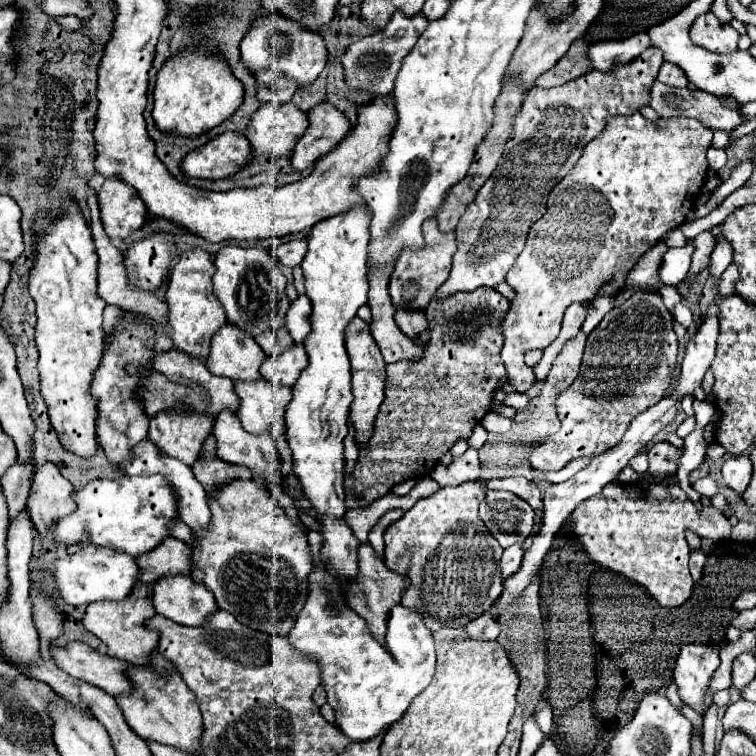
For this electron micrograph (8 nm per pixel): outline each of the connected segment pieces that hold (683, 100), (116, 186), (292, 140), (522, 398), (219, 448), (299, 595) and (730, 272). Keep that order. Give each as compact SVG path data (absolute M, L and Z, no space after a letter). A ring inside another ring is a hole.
M656 81L650 89L650 107L662 117L662 119L672 119L672 117L692 117L698 119L704 127L712 131L732 131L742 123L740 109L738 107L726 107L718 101L718 97L700 91L700 89L688 89L688 87L670 87L660 81Z
M106 179L98 191L100 215L104 231L110 239L126 239L138 231L146 221L146 205L128 183L120 179Z
M266 103L250 119L246 139L252 145L252 159L290 155L308 127L306 113L292 103Z
M516 391L516 393L508 393L506 399L504 399L504 403L510 405L510 407L514 407L514 409L524 409L530 403L530 397L526 393L518 393Z
M220 411L214 425L216 455L228 463L244 465L250 471L264 473L270 461L278 459L278 449L272 435L254 435L244 431L236 413Z
M234 479L220 487L220 491L208 495L212 519L202 531L202 535L194 533L192 543L192 577L194 581L202 581L216 597L220 609L232 613L240 623L266 631L270 635L288 635L290 627L308 595L306 575L310 573L310 555L308 555L308 539L286 515L284 509L270 497L268 491L260 489L252 481Z
M730 263L726 267L726 271L722 273L720 277L720 283L718 283L718 297L720 299L726 299L730 295L734 295L734 287L736 287L736 281L740 279L740 271L736 267L736 263Z

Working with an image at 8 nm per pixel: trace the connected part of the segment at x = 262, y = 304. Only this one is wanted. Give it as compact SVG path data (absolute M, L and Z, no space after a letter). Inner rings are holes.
M226 245L216 255L216 273L212 277L214 281L214 293L220 299L222 307L226 309L228 321L244 329L248 335L256 337L258 333L266 329L278 329L284 325L284 315L290 307L290 301L284 293L286 277L276 267L274 257L264 247L238 247L238 245Z

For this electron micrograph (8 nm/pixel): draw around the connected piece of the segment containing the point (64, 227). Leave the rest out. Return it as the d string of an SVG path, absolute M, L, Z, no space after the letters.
M72 195L60 199L62 207L54 219L48 215L36 217L34 221L34 267L30 269L28 289L36 301L36 347L40 351L38 371L40 371L40 391L48 405L50 421L58 431L60 443L82 457L92 457L98 449L96 439L96 399L90 395L90 383L94 369L100 363L104 351L104 331L102 331L102 311L106 301L98 295L98 255L92 241L90 225Z

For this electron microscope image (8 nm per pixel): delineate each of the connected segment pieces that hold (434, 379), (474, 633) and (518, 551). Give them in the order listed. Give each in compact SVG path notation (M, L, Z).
M478 287L470 293L458 293L444 301L432 299L428 307L440 307L440 327L430 327L430 339L424 343L424 355L418 359L402 359L386 365L386 399L374 421L374 433L366 445L358 445L358 459L352 473L346 473L346 509L368 507L374 499L386 495L396 483L428 475L442 453L456 439L468 439L472 429L490 411L494 389L506 383L506 371L500 361L502 319L510 309L510 301L492 287Z
M486 611L486 615L480 615L478 619L470 621L464 631L468 633L470 639L478 639L478 641L492 641L498 637L500 633L500 627L498 627L498 621Z
M520 543L514 545L514 547L504 549L502 559L500 559L500 567L502 567L502 575L504 575L504 577L510 577L512 573L518 571L520 561L522 561L522 555L524 555L524 549L522 549Z

